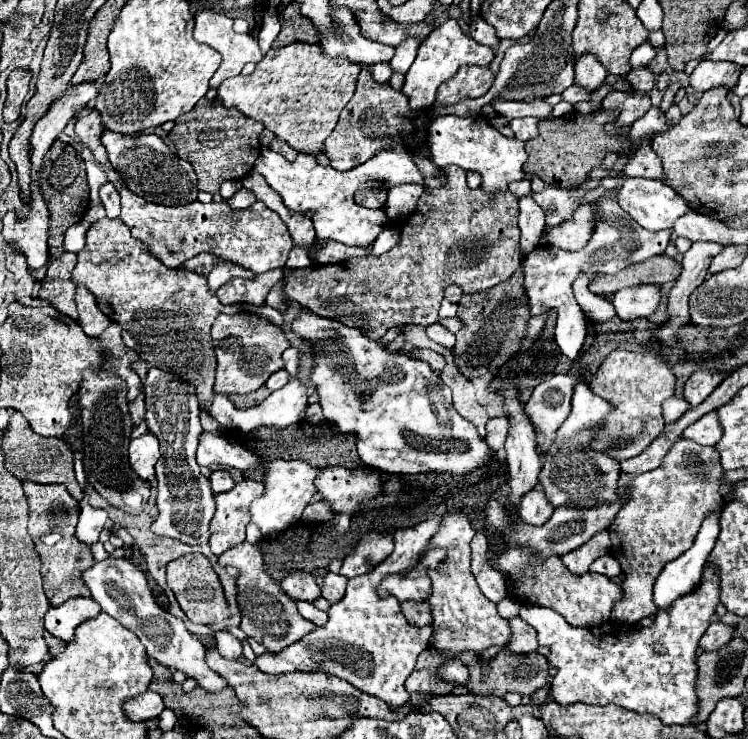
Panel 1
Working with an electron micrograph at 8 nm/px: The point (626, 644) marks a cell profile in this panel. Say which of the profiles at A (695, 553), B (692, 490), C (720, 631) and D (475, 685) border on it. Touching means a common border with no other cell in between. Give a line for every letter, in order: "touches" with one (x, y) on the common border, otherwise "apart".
A: touches (688, 593)
B: touches (622, 623)
C: touches (705, 631)
D: touches (549, 662)

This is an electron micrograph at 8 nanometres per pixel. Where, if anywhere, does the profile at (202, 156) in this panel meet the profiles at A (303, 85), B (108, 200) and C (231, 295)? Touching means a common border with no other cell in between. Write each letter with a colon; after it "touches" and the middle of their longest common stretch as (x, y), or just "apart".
A: touches (241, 112)
B: apart
C: apart

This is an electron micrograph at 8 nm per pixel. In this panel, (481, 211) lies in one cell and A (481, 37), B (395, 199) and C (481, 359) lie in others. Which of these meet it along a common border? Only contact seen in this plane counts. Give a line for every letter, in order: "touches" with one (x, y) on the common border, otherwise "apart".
A: apart
B: touches (416, 205)
C: touches (494, 285)

